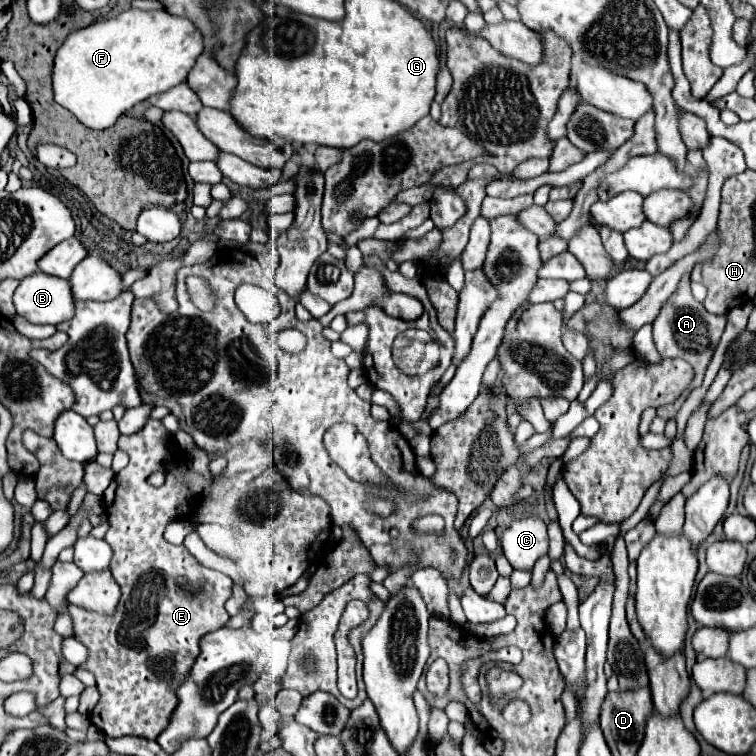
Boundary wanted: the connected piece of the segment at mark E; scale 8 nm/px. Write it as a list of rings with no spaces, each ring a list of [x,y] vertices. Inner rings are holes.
[[[151,418],[143,430],[131,436],[121,436],[119,450],[129,456],[129,464],[115,474],[113,482],[103,492],[103,504],[109,518],[105,542],[113,548],[113,560],[109,568],[115,576],[115,582],[121,586],[121,600],[111,618],[91,614],[79,606],[69,606],[69,616],[73,620],[73,636],[89,650],[89,656],[81,668],[95,676],[97,690],[101,694],[97,706],[93,708],[91,722],[109,738],[139,736],[155,740],[171,720],[171,714],[177,706],[177,688],[187,680],[191,666],[199,656],[199,640],[207,632],[219,630],[229,622],[225,602],[231,596],[231,578],[201,566],[185,546],[173,546],[163,538],[168,523],[194,512],[199,503],[183,478],[187,458],[181,454],[173,434],[167,432],[163,422]],[[153,472],[163,472],[167,476],[161,488],[147,484],[147,476]],[[185,586],[189,586],[191,592],[187,592]]]

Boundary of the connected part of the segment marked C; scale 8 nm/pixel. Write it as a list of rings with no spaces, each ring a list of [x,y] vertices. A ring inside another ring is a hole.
[[[539,516],[515,520],[501,534],[501,550],[513,570],[531,572],[535,562],[549,550],[545,522]]]

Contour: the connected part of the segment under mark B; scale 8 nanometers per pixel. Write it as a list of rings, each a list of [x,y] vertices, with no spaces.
[[[43,272],[23,278],[15,290],[13,302],[15,302],[17,314],[29,318],[33,324],[59,324],[59,322],[71,320],[75,316],[75,298],[71,294],[69,280],[59,280],[59,278],[47,276]]]

